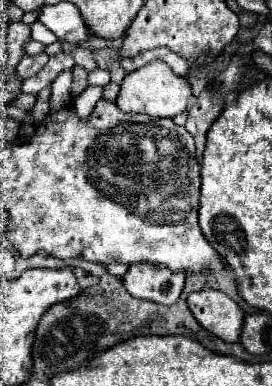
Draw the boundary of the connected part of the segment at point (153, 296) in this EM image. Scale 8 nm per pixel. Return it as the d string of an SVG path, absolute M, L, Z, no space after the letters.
M136 263L128 267L122 281L126 291L136 299L172 305L178 301L184 289L184 277L184 273L172 273L162 265Z

